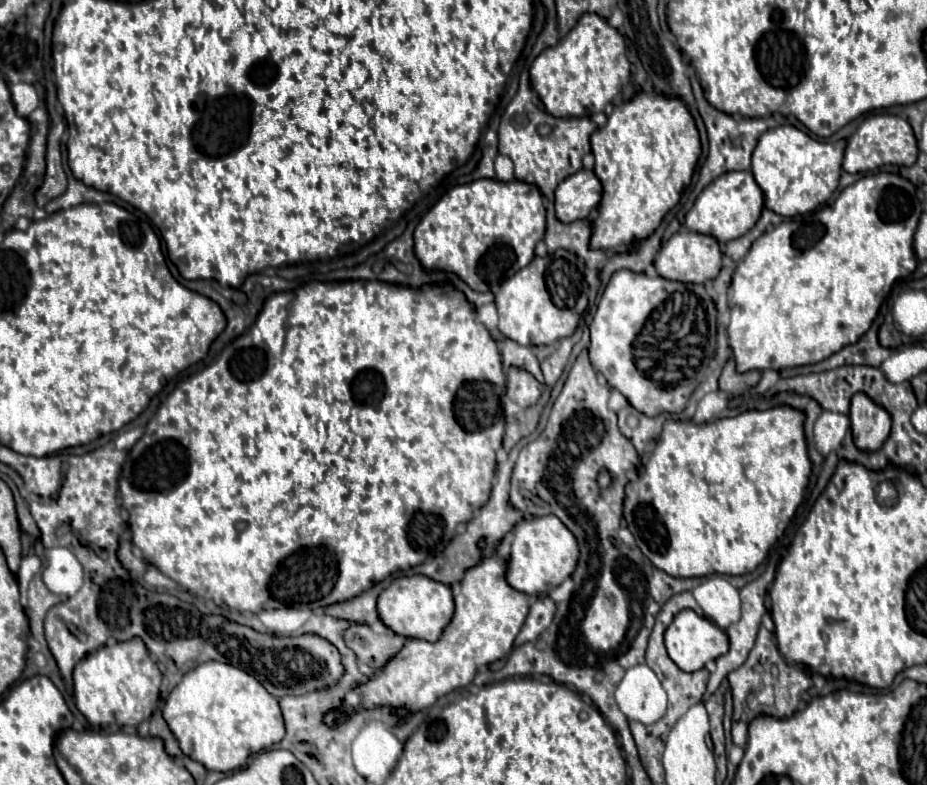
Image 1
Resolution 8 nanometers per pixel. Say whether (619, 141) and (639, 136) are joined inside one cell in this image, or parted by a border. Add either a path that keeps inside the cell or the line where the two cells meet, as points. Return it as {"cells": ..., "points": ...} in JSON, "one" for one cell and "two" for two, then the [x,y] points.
{"cells":"one","points":[[627,134]]}

